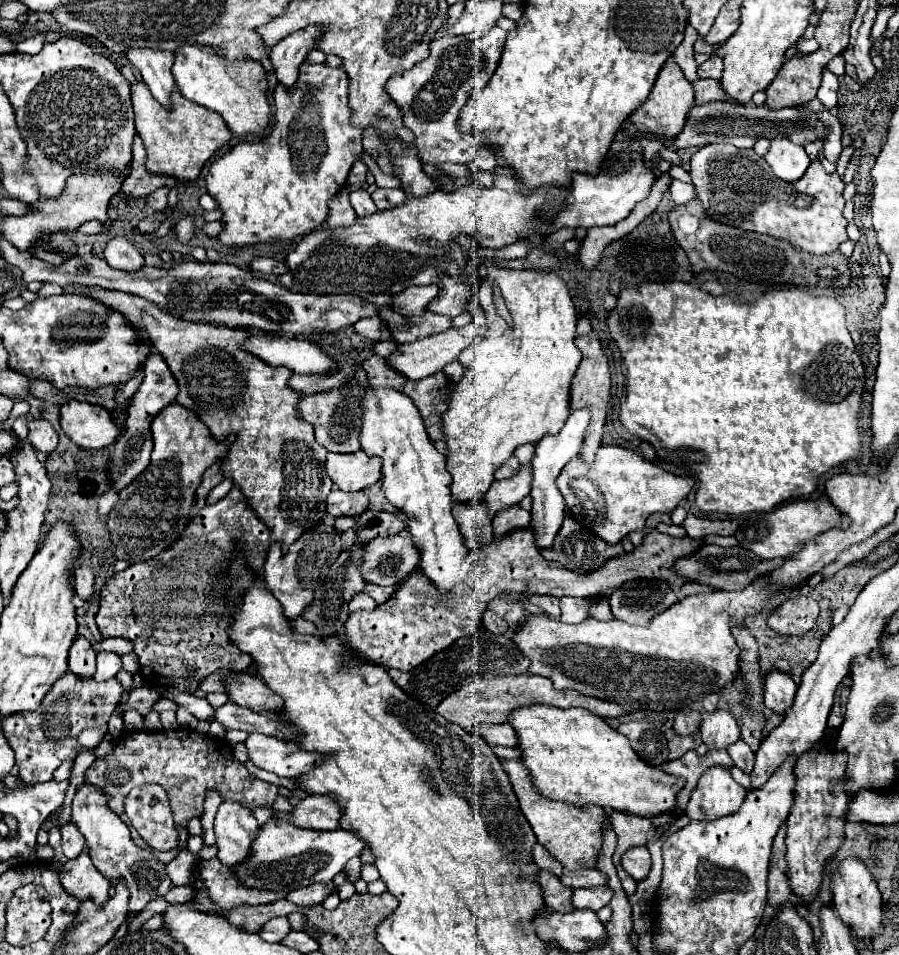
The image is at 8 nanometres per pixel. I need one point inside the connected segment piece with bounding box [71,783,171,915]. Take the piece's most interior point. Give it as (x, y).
(108, 840)

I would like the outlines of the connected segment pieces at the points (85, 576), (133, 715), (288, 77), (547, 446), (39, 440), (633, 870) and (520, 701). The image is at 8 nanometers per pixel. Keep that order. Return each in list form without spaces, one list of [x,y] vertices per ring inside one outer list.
[[[77,567],[73,571],[73,583],[75,583],[75,589],[77,589],[77,595],[81,601],[91,601],[97,591],[95,591],[95,575],[89,567]]]
[[[129,709],[125,715],[123,715],[123,721],[125,721],[125,727],[129,731],[141,731],[143,729],[143,715],[139,711],[133,711]]]
[[[305,27],[301,31],[295,31],[293,35],[287,35],[271,49],[271,63],[275,67],[275,75],[279,83],[285,87],[291,87],[297,81],[299,65],[307,59],[307,55],[317,49],[317,39],[321,35],[321,27]]]
[[[583,407],[571,413],[571,417],[567,419],[567,423],[563,425],[563,429],[557,435],[545,435],[545,439],[541,439],[535,447],[535,455],[533,455],[533,483],[531,483],[531,497],[533,497],[533,509],[531,509],[531,529],[535,533],[537,539],[537,547],[551,547],[553,545],[553,537],[557,535],[561,523],[563,523],[563,511],[565,511],[565,503],[563,503],[563,495],[557,489],[557,475],[561,473],[561,469],[569,463],[569,459],[577,457],[583,445],[583,437],[585,431],[589,427],[591,421],[591,409]]]
[[[31,421],[27,439],[37,451],[41,451],[45,455],[51,455],[59,443],[59,435],[47,421]]]
[[[631,847],[629,851],[625,851],[621,857],[621,865],[635,881],[645,879],[651,869],[651,857],[647,847]]]
[[[503,675],[503,677],[493,677],[493,679],[479,679],[477,683],[469,683],[465,687],[461,687],[459,691],[455,691],[453,695],[445,697],[443,703],[437,705],[437,713],[443,715],[447,721],[457,723],[463,729],[469,729],[479,723],[505,723],[507,713],[511,713],[517,707],[531,705],[531,703],[545,703],[545,705],[553,705],[553,707],[561,707],[561,709],[583,707],[599,717],[619,717],[619,715],[629,713],[629,709],[625,709],[617,703],[587,697],[577,691],[557,691],[553,687],[551,679],[545,679],[539,675]]]

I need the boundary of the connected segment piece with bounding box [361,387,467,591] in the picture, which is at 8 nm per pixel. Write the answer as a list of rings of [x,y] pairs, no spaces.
[[[365,389],[365,413],[361,425],[361,447],[367,455],[383,459],[383,493],[391,505],[409,517],[409,533],[419,547],[419,569],[443,591],[451,591],[467,575],[467,549],[451,515],[451,475],[421,419],[421,413],[407,395],[391,389]]]

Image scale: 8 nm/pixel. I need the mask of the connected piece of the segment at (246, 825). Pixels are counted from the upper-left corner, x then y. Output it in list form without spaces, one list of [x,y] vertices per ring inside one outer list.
[[[227,799],[219,805],[215,817],[215,835],[219,849],[217,857],[223,865],[237,865],[249,855],[257,827],[259,823],[255,821],[253,813],[245,811],[241,803]]]

